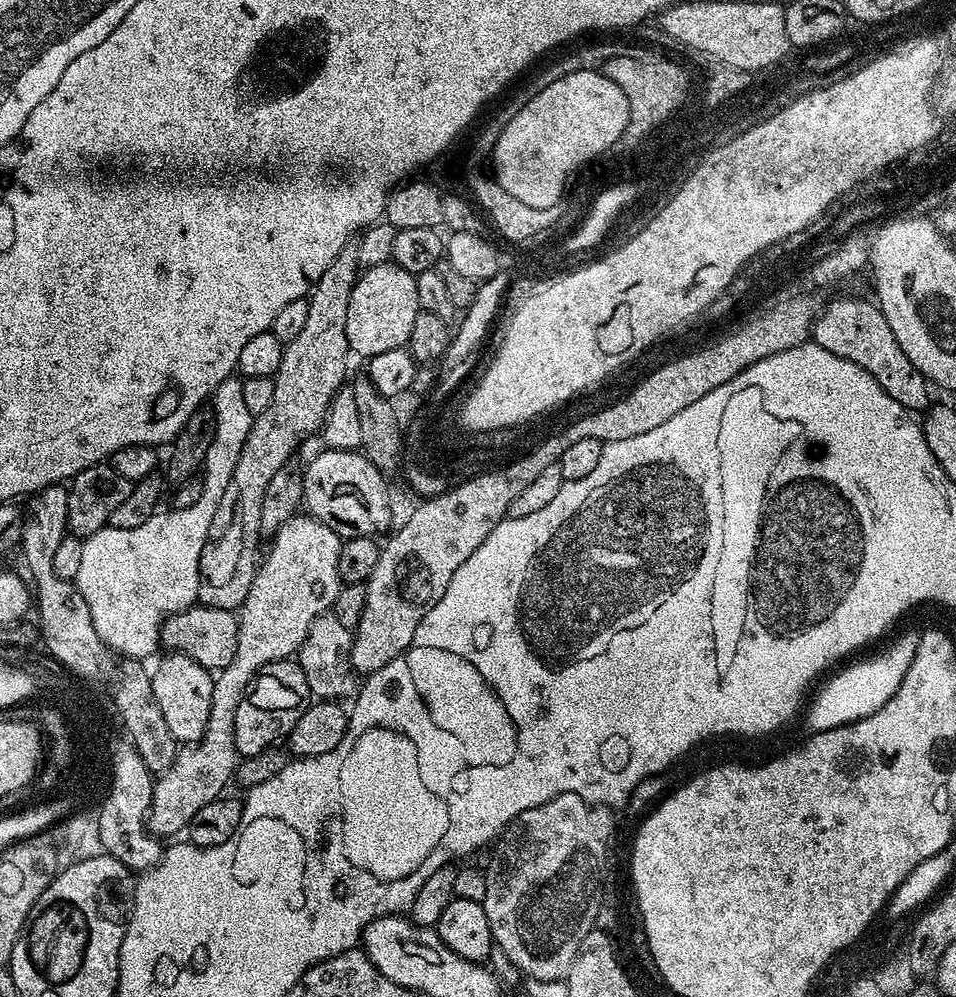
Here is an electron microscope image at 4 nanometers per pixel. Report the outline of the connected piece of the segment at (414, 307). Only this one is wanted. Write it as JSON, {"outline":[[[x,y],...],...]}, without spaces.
{"outline":[[[395,262],[364,268],[353,286],[350,304],[346,311],[346,342],[349,353],[356,355],[357,352],[358,355],[364,356],[363,358],[371,358],[384,353],[385,350],[398,350],[405,347],[410,338],[410,330],[414,330],[414,318],[418,318],[421,311],[418,302],[418,286],[413,273],[402,270]]]}

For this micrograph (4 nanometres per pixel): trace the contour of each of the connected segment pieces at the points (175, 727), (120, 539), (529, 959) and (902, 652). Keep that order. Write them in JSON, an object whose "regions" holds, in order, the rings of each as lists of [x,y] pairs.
{"regions":[[[[180,652],[165,655],[165,660],[151,673],[154,698],[170,726],[170,734],[181,745],[196,743],[206,730],[210,718],[210,694],[212,693],[213,673]]],[[[208,492],[208,496],[202,493],[194,506],[157,511],[156,515],[142,522],[142,526],[134,526],[130,530],[105,526],[92,536],[83,537],[82,562],[78,565],[74,583],[82,598],[86,598],[86,606],[90,606],[90,618],[94,618],[101,640],[113,653],[121,652],[119,655],[129,660],[147,661],[147,656],[154,655],[156,648],[161,647],[160,627],[164,621],[197,603],[198,562],[214,518],[212,504],[216,504],[212,496],[220,496],[220,492]]],[[[562,794],[515,816],[495,841],[488,868],[483,869],[486,918],[490,918],[490,930],[498,952],[518,971],[525,972],[527,979],[562,981],[569,957],[576,951],[576,944],[588,930],[595,912],[608,827],[608,813],[587,808],[580,803],[578,794]]],[[[917,629],[908,630],[886,650],[834,675],[813,700],[804,718],[804,724],[810,733],[823,734],[828,729],[849,724],[877,712],[897,692],[902,678],[906,676],[910,663],[914,660],[919,641],[920,632]]]]}

